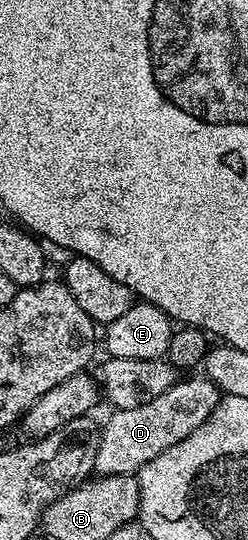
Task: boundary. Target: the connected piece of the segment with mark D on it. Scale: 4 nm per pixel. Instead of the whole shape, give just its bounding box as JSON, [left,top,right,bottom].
[94,376,220,475]

